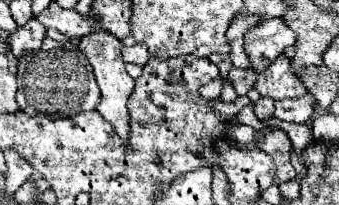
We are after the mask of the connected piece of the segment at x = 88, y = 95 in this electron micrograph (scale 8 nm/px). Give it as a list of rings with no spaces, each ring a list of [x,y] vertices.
[[[49,37],[43,41],[39,51],[27,53],[23,59],[19,59],[17,85],[17,103],[29,115],[73,117],[99,105],[99,87],[93,69],[87,63],[87,57],[75,45],[63,45]]]

